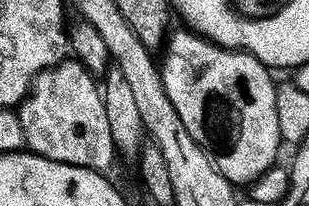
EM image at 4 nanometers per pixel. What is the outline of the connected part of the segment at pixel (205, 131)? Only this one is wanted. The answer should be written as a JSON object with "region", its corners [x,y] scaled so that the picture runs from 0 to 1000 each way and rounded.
{"region":[[[560,141],[550,180],[540,189],[537,218],[528,228],[524,267],[531,262],[531,301],[515,306],[518,364],[524,369],[524,408],[537,427],[537,466],[550,466],[550,505],[563,505],[563,524],[576,544],[579,573],[589,578],[589,602],[602,602],[602,641],[615,641],[615,660],[628,660],[628,680],[650,709],[654,723],[673,733],[693,801],[706,816],[706,835],[718,835],[718,854],[731,854],[738,879],[754,893],[812,893],[832,864],[851,854],[858,830],[896,801],[906,748],[906,709],[913,714],[913,675],[903,641],[900,539],[890,524],[890,437],[896,403],[880,388],[883,345],[854,306],[816,267],[796,257],[793,243],[731,243],[718,223],[699,218],[693,204],[676,204],[673,189],[647,180],[644,165],[605,141]]]}

